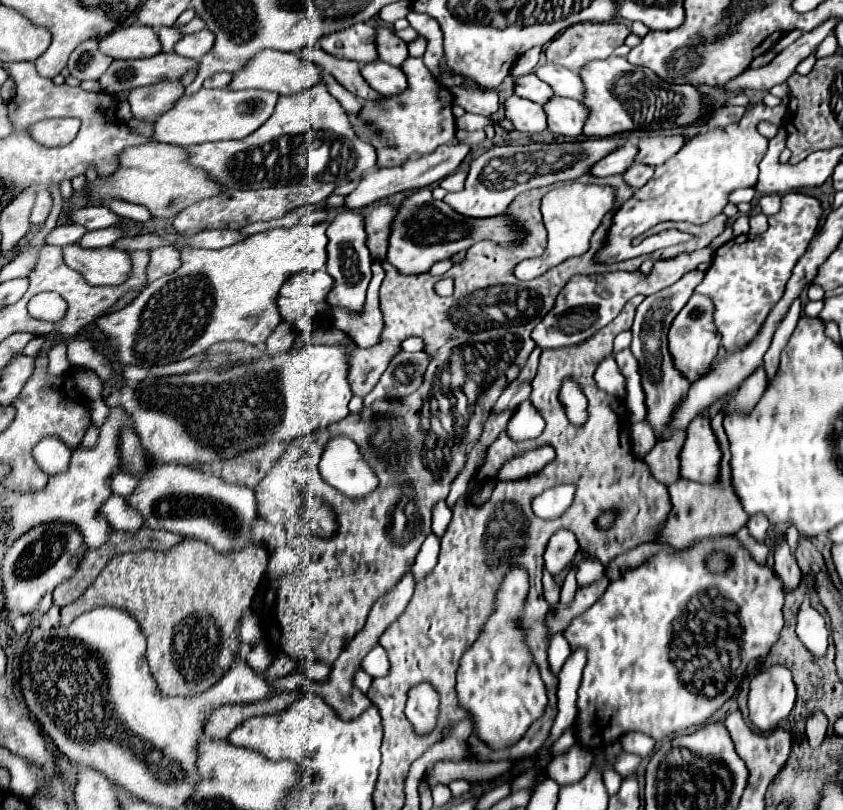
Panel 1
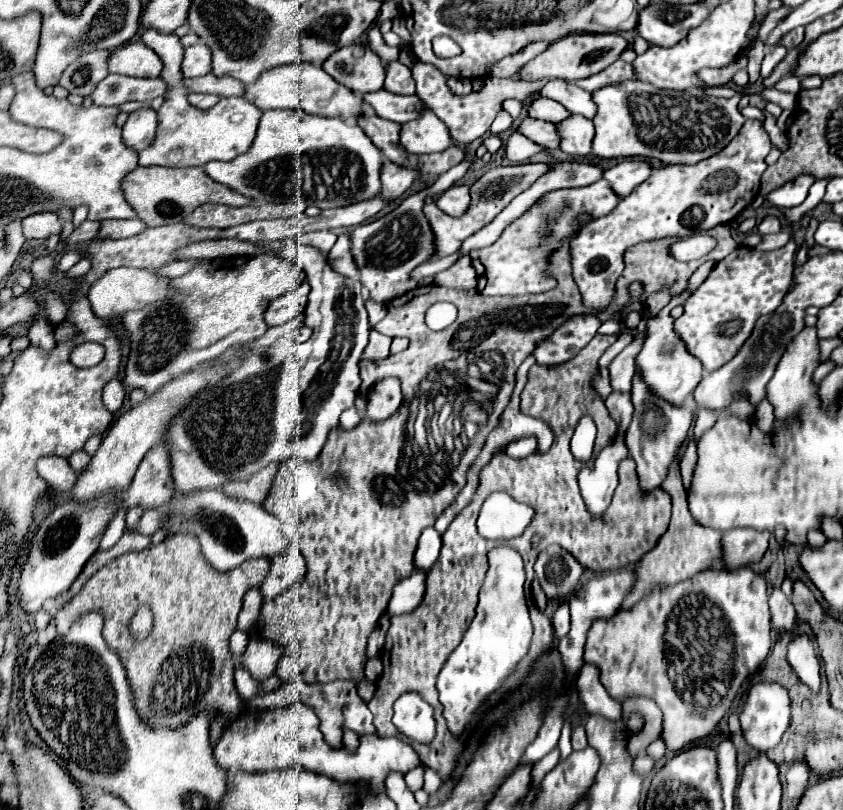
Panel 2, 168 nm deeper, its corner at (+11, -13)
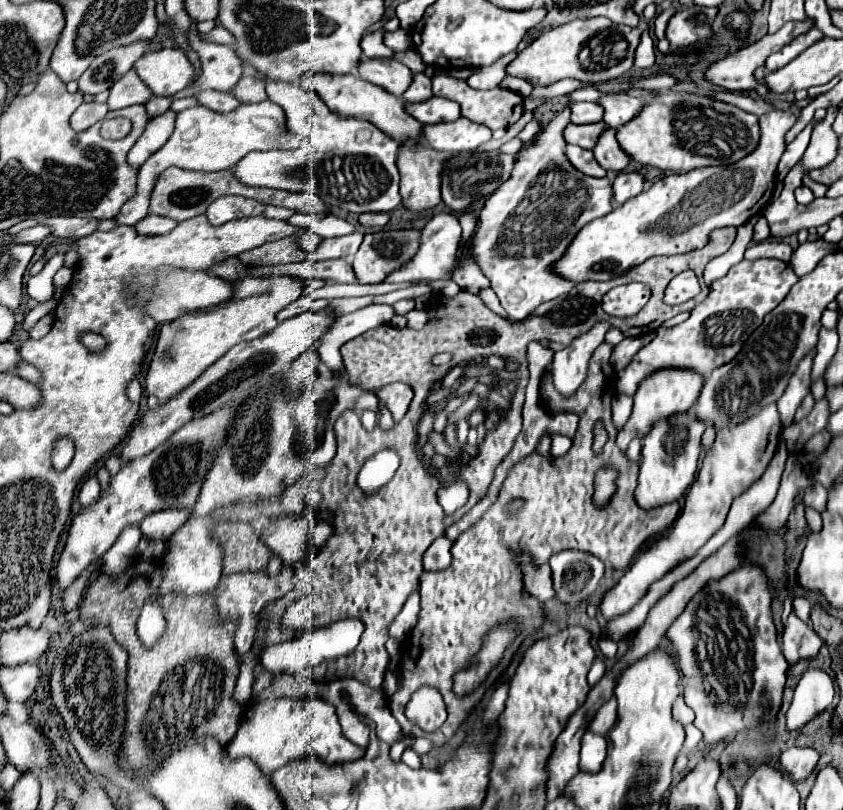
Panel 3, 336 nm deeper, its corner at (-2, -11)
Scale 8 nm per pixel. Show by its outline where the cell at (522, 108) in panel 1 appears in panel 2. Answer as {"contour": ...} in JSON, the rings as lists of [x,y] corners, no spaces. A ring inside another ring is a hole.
{"contour":[[[524,118],[518,126],[518,132],[524,134],[526,138],[530,138],[534,144],[544,146],[546,150],[556,150],[558,148],[558,134],[552,122],[544,122],[544,120],[536,120],[536,118]]]}

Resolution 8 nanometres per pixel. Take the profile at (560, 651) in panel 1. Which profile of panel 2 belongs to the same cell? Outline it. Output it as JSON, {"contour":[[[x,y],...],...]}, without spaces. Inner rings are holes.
{"contour":[[[562,602],[552,616],[552,626],[554,626],[554,634],[556,638],[564,638],[570,629],[570,612],[566,602]]]}

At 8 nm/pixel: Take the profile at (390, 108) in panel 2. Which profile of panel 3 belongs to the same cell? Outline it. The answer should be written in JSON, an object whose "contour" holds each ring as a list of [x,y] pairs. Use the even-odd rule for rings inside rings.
{"contour":[[[437,96],[419,104],[407,104],[405,108],[423,124],[453,122],[461,116],[461,106],[457,106],[457,102],[447,100],[447,98],[437,98]]]}

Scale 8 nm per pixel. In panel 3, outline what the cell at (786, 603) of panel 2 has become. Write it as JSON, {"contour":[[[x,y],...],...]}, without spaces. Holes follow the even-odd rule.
{"contour":[[[795,614],[789,616],[781,640],[783,640],[783,654],[791,666],[803,658],[805,660],[815,658],[819,648],[823,646],[823,640],[815,634],[815,630],[809,624],[801,622]]]}

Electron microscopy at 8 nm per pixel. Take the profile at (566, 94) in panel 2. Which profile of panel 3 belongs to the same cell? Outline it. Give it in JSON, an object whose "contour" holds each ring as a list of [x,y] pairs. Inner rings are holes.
{"contour":[[[615,94],[601,98],[599,104],[605,108],[603,120],[605,120],[611,128],[619,128],[619,126],[623,126],[625,122],[633,120],[633,118],[639,114],[641,106],[645,106],[645,102],[639,100],[639,98],[615,96]]]}

